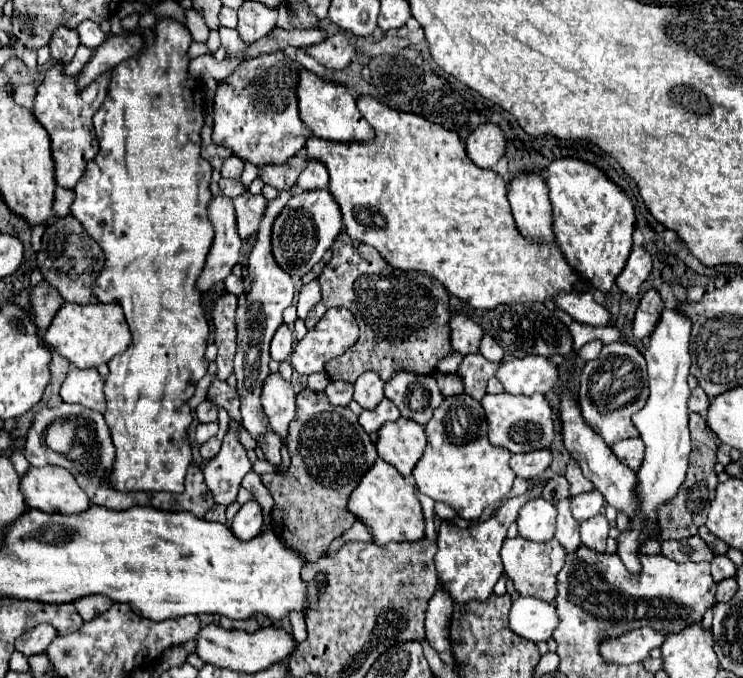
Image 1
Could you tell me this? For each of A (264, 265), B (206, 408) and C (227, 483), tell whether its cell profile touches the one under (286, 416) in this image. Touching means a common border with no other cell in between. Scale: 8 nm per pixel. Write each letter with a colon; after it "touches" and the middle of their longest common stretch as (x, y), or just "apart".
A: touches (261, 402)
B: apart
C: apart

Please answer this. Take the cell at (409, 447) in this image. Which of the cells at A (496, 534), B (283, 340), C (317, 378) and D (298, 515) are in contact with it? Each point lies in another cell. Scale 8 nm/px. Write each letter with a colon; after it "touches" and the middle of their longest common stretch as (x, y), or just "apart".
A: apart
B: apart
C: apart
D: touches (376, 450)

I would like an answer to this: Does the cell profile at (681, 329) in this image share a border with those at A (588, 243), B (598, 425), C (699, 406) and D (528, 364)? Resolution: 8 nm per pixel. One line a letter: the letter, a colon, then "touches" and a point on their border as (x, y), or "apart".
A: apart
B: touches (646, 396)
C: touches (687, 401)
D: apart

